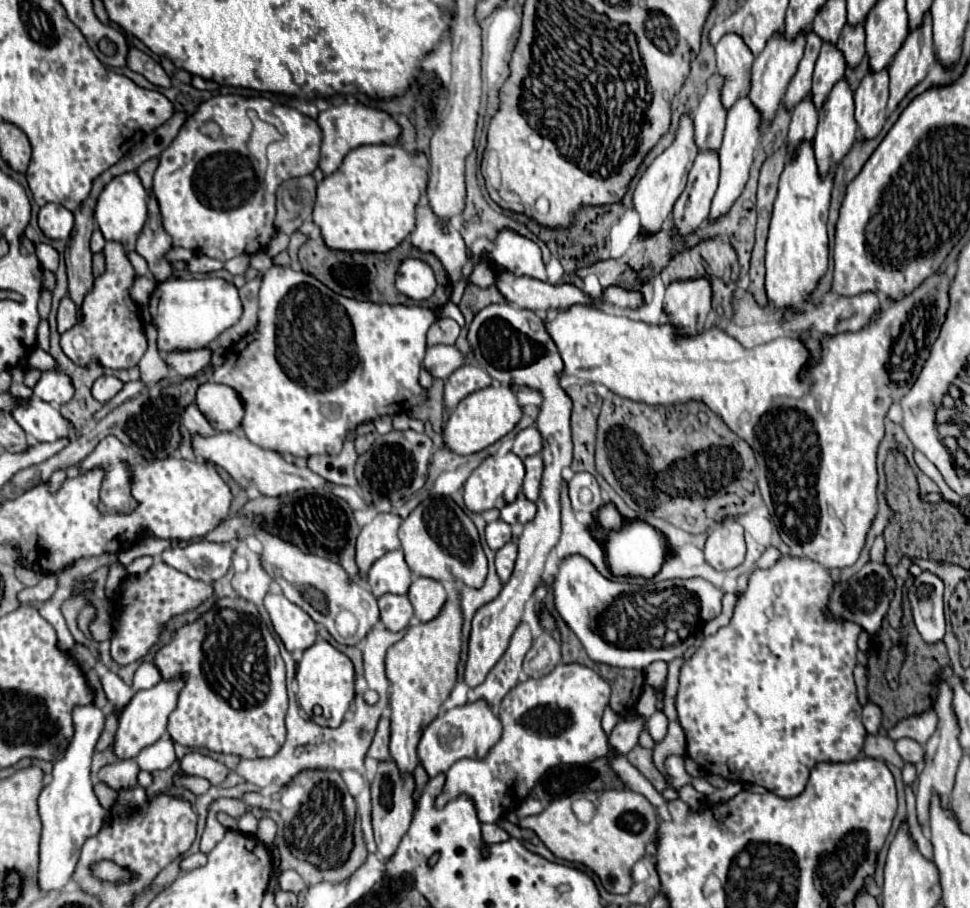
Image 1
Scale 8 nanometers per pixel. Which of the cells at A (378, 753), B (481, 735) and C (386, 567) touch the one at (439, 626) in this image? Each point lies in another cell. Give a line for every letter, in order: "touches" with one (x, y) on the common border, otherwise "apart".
A: touches (390, 731)
B: touches (423, 733)
C: apart

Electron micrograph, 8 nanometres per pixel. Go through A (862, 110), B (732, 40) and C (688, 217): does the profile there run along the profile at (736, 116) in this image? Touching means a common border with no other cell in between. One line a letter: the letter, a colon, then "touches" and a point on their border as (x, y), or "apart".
A: apart
B: touches (737, 97)
C: touches (717, 185)

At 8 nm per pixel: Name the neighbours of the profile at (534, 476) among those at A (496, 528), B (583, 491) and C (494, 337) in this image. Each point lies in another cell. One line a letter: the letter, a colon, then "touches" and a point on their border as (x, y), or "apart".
A: apart
B: apart
C: touches (541, 476)

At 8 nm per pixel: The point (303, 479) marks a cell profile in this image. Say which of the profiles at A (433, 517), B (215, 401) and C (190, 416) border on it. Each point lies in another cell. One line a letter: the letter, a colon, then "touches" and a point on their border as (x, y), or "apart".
A: apart
B: touches (227, 431)
C: touches (204, 436)

